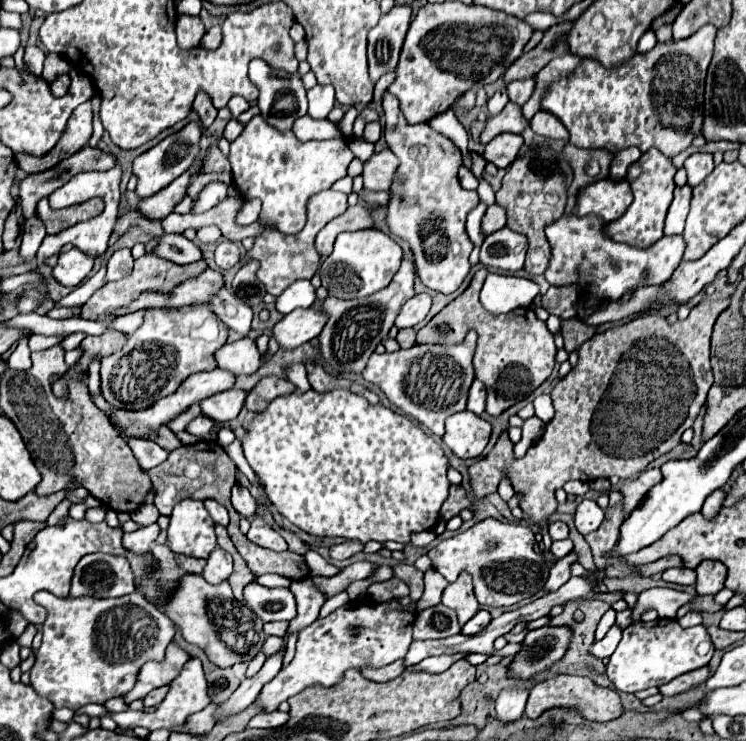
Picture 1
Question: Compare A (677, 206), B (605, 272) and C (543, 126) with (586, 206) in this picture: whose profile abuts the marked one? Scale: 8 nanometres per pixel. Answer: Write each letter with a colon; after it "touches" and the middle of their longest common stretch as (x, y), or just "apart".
A: apart
B: touches (590, 214)
C: apart

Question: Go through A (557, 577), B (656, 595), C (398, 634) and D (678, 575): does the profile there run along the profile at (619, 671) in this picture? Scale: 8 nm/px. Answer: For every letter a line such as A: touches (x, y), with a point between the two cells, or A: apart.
A: apart
B: touches (667, 618)
C: apart
D: apart

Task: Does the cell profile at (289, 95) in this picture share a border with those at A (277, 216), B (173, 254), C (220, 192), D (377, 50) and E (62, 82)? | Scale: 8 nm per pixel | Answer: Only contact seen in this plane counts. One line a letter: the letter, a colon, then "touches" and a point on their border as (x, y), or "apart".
A: touches (273, 126)
B: apart
C: apart
D: apart
E: apart

